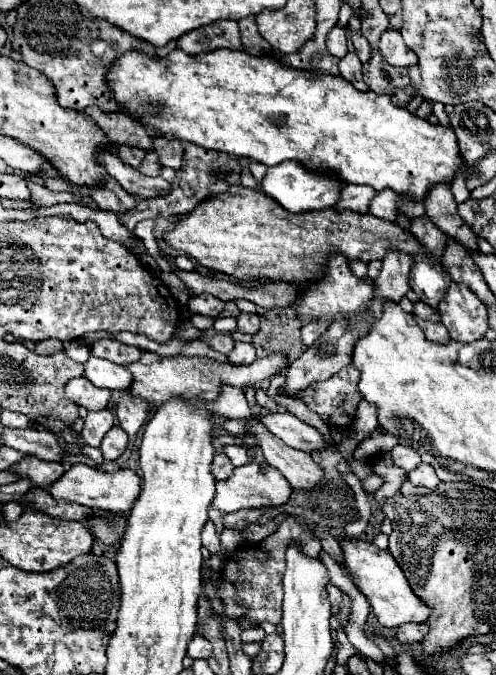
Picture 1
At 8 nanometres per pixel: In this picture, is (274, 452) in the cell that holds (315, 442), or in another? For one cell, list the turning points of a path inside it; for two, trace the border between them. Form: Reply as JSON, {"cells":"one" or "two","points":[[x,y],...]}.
{"cells":"two","points":[[263,427],[266,428],[266,431],[272,432],[273,436],[283,440],[287,446],[295,448],[295,450],[302,450],[311,455]]}

